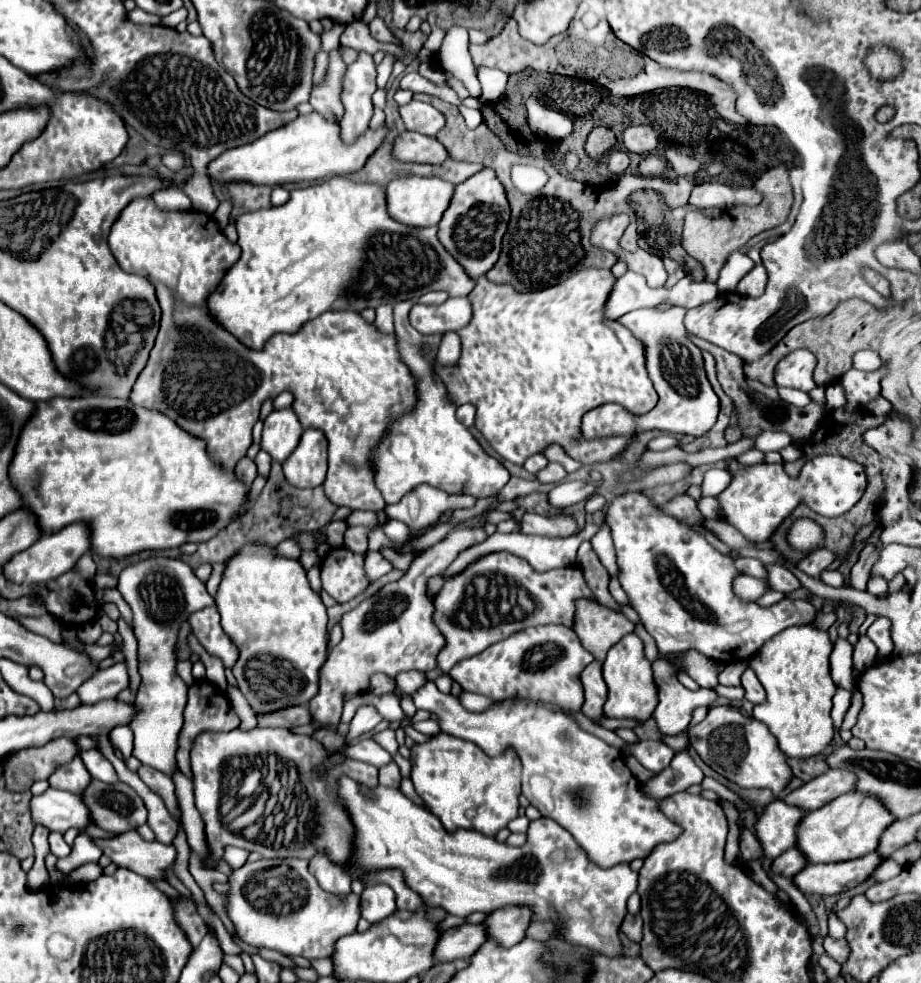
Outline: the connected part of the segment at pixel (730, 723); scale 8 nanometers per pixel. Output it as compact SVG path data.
M733 705L709 707L707 717L699 725L689 729L689 741L713 771L741 787L769 787L777 796L791 781L787 757L783 757L783 753L779 751L779 745L769 729Z

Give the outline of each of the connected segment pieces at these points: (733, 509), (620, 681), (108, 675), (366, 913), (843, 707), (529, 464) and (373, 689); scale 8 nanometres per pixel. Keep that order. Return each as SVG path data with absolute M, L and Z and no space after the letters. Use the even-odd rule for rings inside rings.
M731 461L729 473L733 477L731 485L717 497L727 521L739 529L745 539L755 543L765 543L777 527L791 515L791 511L803 501L803 485L799 479L791 479L783 467L775 465L751 465L743 467Z
M635 633L625 635L617 645L609 649L607 659L603 663L603 679L607 683L607 701L603 705L605 717L647 721L653 715L659 703L657 687L653 683L651 663L643 655L643 641Z
M115 663L113 667L101 669L89 681L85 681L77 689L77 695L83 703L91 705L91 703L97 703L101 699L117 697L127 685L129 685L127 665L125 663Z
M367 885L361 895L361 917L369 923L389 917L395 911L395 893L387 885Z
M837 689L835 697L833 697L833 709L831 709L833 727L835 727L837 731L841 729L841 723L843 723L843 717L845 717L849 705L851 705L851 693L845 691L845 689Z
M531 455L531 457L523 463L523 467L525 467L529 473L539 473L545 465L547 465L547 457L545 457L545 455Z
M373 673L373 675L369 677L369 687L367 687L367 693L377 695L377 697L387 695L387 693L397 695L399 699L403 697L403 691L399 691L399 689L397 689L395 679L393 679L393 677L387 677L387 675L383 675L383 673Z

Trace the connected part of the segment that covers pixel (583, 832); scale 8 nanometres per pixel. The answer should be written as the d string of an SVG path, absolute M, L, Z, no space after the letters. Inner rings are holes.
M427 681L421 685L415 693L411 693L411 699L417 709L425 709L433 715L437 715L437 721L441 725L441 731L465 741L473 741L477 747L481 747L489 757L501 755L503 749L515 749L521 769L523 769L523 795L529 799L531 805L535 805L543 817L551 817L557 821L563 829L567 829L575 841L587 851L589 859L595 861L599 867L615 867L619 863L631 863L633 859L645 859L659 843L675 841L683 827L675 821L667 819L663 811L659 809L659 801L649 797L643 787L639 787L639 781L629 771L629 767L623 763L623 755L619 749L607 745L599 737L593 737L591 733L583 731L571 717L565 713L553 713L537 703L533 699L509 699L501 705L495 705L487 709L485 713L471 713L463 709L463 705L453 697L441 693L435 683ZM537 779L549 779L549 789L535 787ZM537 795L547 795L547 803L539 801Z

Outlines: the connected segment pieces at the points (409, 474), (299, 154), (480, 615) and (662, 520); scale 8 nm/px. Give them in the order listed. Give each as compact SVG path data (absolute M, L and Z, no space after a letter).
M399 301L399 305L393 307L393 319L395 319L395 335L398 341L398 351L401 358L407 364L409 369L415 373L415 377L419 379L417 381L417 387L419 387L419 401L417 405L413 407L411 413L399 417L395 421L395 429L391 429L389 437L379 445L379 449L375 449L375 483L377 487L381 489L383 493L383 499L387 503L397 503L401 501L401 497L405 493L409 493L411 489L415 489L417 485L431 485L431 487L437 487L441 491L447 491L447 493L459 493L459 495L473 495L475 499L481 499L481 497L491 497L491 495L497 495L509 481L509 471L495 459L495 457L489 457L481 445L477 443L477 439L469 433L467 427L463 427L457 417L455 417L455 407L447 401L447 395L445 395L445 385L441 383L441 379L433 373L433 357L437 353L437 345L441 341L439 335L419 335L411 325L409 325L409 319L407 319L407 303L413 303L413 301Z
M319 113L299 115L295 121L269 131L249 145L225 151L209 163L207 173L217 181L251 181L255 185L283 185L349 175L367 163L367 157L371 157L371 153L383 145L385 137L387 125L381 125L379 129L367 129L355 139L353 145L347 145L341 141L339 123L331 123Z
M499 551L483 555L459 575L447 579L435 595L433 621L445 637L445 645L437 657L437 667L447 673L457 661L473 657L489 645L527 627L573 627L577 599L595 599L577 565L537 573L525 559L511 553Z
M629 492L618 496L605 514L605 523L611 527L611 539L621 571L621 587L627 591L633 609L639 613L647 633L655 639L661 655L697 649L705 657L725 665L735 661L747 661L783 629L805 623L809 625L817 615L815 607L803 599L785 597L771 607L761 607L755 601L739 599L733 593L733 579L739 575L733 565L733 559L721 555L701 533L697 533L689 525L683 525L660 511L642 492Z

